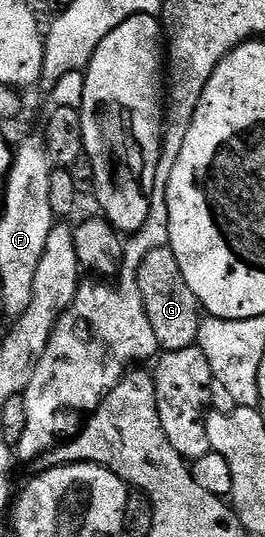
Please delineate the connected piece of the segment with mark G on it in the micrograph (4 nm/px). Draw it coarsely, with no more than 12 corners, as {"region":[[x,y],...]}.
{"region":[[168,246],[143,259],[141,302],[163,352],[194,345],[201,321]]}

